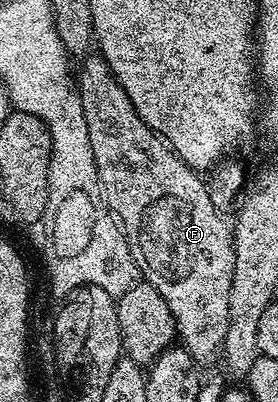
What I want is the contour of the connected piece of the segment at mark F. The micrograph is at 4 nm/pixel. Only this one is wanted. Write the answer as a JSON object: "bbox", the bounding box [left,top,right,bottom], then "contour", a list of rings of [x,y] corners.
{"bbox":[78,52,234,364],"contour":[[[92,52],[79,63],[78,93],[86,128],[90,136],[90,148],[94,148],[94,160],[98,168],[100,190],[128,242],[128,251],[134,260],[139,277],[158,290],[173,313],[176,332],[185,350],[204,364],[207,358],[217,357],[224,345],[230,308],[230,284],[234,280],[234,244],[232,226],[224,223],[216,211],[216,202],[197,171],[191,170],[169,148],[160,135],[155,134],[138,116],[130,96],[118,84],[114,72],[99,53]]]}

